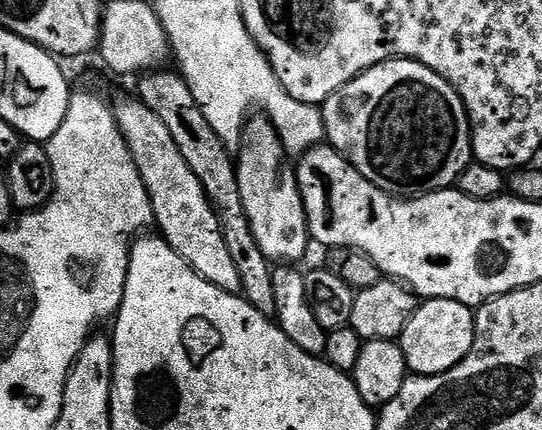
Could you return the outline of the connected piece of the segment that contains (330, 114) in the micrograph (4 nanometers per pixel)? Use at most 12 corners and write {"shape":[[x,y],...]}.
{"shape":[[407,57],[321,106],[332,149],[414,199],[472,164],[463,100]]}

